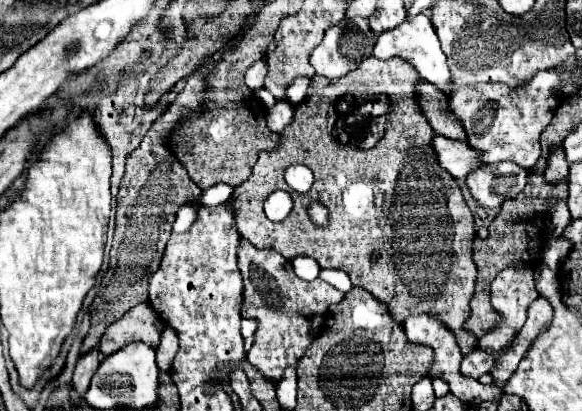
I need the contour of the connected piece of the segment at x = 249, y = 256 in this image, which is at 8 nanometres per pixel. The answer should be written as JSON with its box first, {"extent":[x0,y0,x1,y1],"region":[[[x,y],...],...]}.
{"extent":[237,241,345,383],"region":[[[249,241],[239,243],[237,267],[243,277],[243,305],[241,317],[255,319],[259,323],[255,331],[255,341],[247,353],[247,361],[261,369],[265,377],[277,383],[287,365],[297,365],[303,357],[307,345],[311,343],[309,327],[313,315],[307,313],[327,313],[331,304],[336,304],[345,297],[345,293],[327,285],[321,279],[311,283],[299,279],[293,273],[291,263],[273,249],[257,249]]]}

